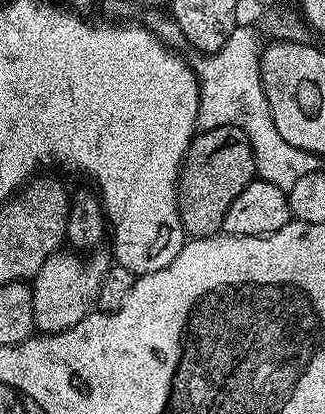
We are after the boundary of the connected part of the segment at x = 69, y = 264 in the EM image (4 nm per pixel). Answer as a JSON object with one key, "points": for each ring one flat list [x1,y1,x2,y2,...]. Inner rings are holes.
{"points":[[57,251,46,259,40,270,30,282,32,291,32,302,34,303,34,323,36,333,61,333,74,323,82,323,82,319,93,312,96,300,98,299,98,287,106,275,110,264,110,257,107,252,96,251,84,261,80,262,81,254,76,251]]}

